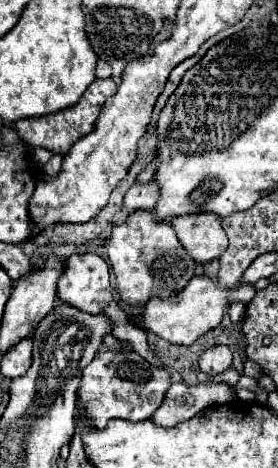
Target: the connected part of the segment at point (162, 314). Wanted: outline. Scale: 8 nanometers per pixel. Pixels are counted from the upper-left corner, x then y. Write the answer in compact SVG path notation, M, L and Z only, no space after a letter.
M193 277L193 281L181 289L179 293L171 295L169 299L161 299L161 297L151 297L143 311L141 317L135 319L135 325L145 327L147 331L155 333L157 337L163 337L171 343L177 345L191 345L193 341L197 341L201 335L205 335L207 331L215 329L221 321L221 317L225 315L227 307L235 301L239 303L249 303L251 297L255 295L253 285L241 285L241 287L227 287L223 289L223 285L219 285L217 279L209 279L209 277Z

